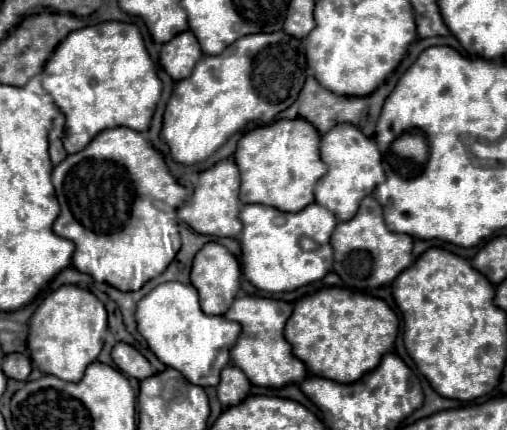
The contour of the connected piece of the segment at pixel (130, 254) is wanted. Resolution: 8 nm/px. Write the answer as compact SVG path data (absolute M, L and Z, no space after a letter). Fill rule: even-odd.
M109 128L109 130L103 130L103 132L97 134L81 152L71 154L71 156L67 156L61 164L57 164L57 166L53 168L51 178L53 178L53 188L55 188L55 194L57 194L57 200L59 200L59 204L61 204L61 214L57 216L57 220L55 220L55 224L53 224L53 232L55 232L57 236L63 236L63 238L67 238L67 240L71 240L71 242L75 244L73 266L75 266L79 272L91 274L97 282L107 282L107 284L111 284L111 286L117 288L117 290L129 292L129 290L139 290L147 280L159 276L159 274L173 262L175 254L177 254L179 248L181 248L181 238L179 238L179 228L177 228L179 224L177 224L175 210L177 210L177 206L185 200L187 190L185 190L185 186L181 186L181 184L173 178L173 174L169 172L169 166L167 166L167 162L165 162L163 152L155 150L153 144L151 144L147 138L143 138L141 132L135 132L135 130L131 130L131 128Z

